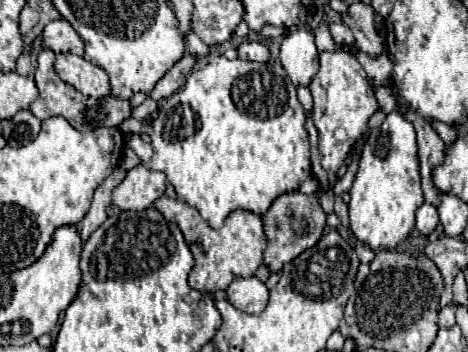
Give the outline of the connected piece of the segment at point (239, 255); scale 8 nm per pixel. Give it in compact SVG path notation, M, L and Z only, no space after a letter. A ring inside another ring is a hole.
M162 196L154 202L154 208L158 212L162 212L162 216L166 220L176 218L176 224L180 226L180 230L186 238L186 244L194 254L196 264L188 276L188 284L194 290L202 290L202 292L210 292L210 294L216 290L226 290L234 278L252 276L256 272L256 268L262 264L266 236L262 230L260 216L256 216L252 212L236 210L226 218L222 228L212 230L206 224L206 220L200 216L200 212L182 200L172 200L168 196Z

